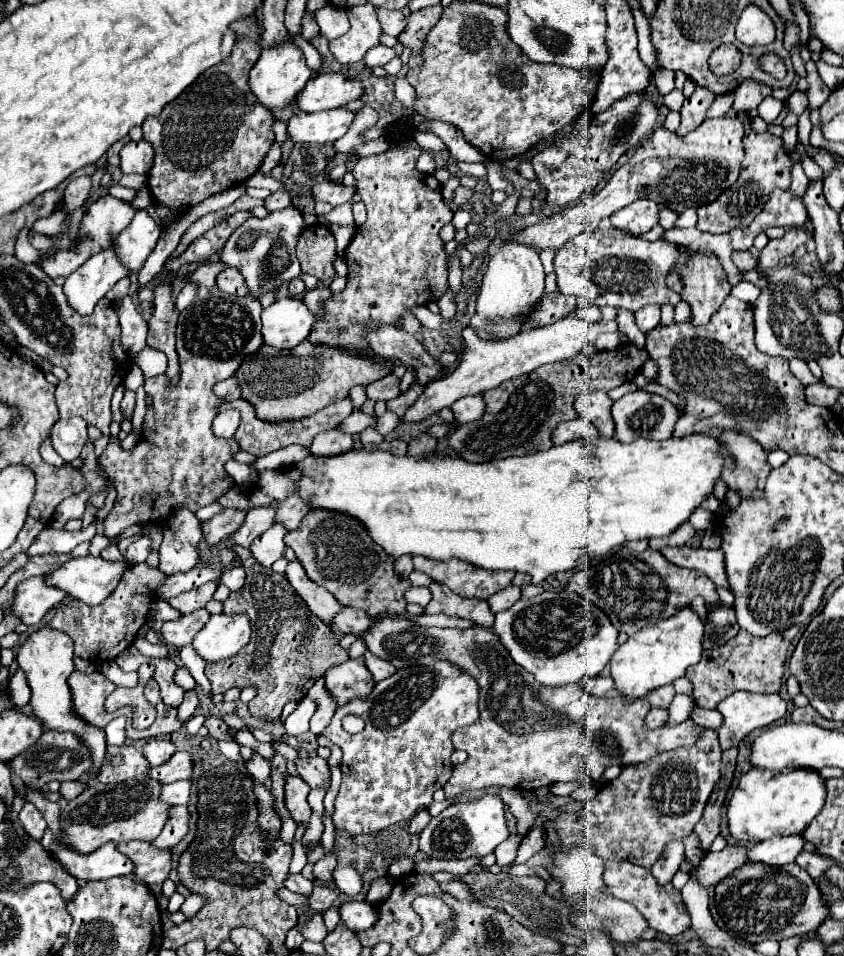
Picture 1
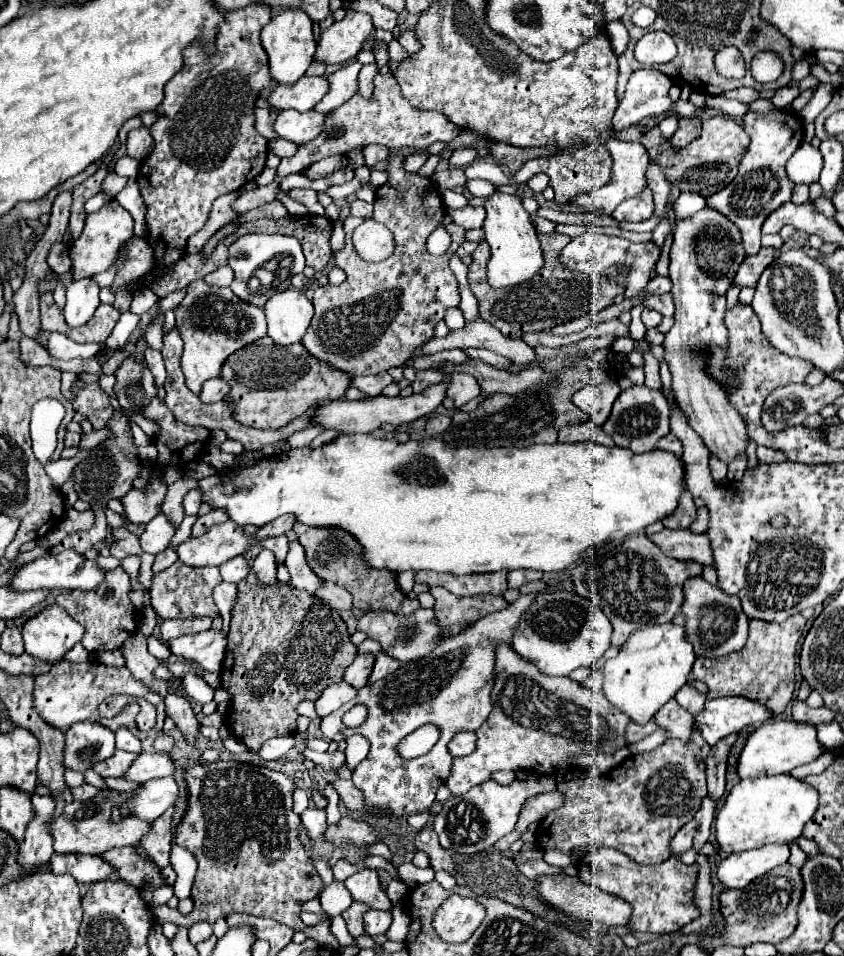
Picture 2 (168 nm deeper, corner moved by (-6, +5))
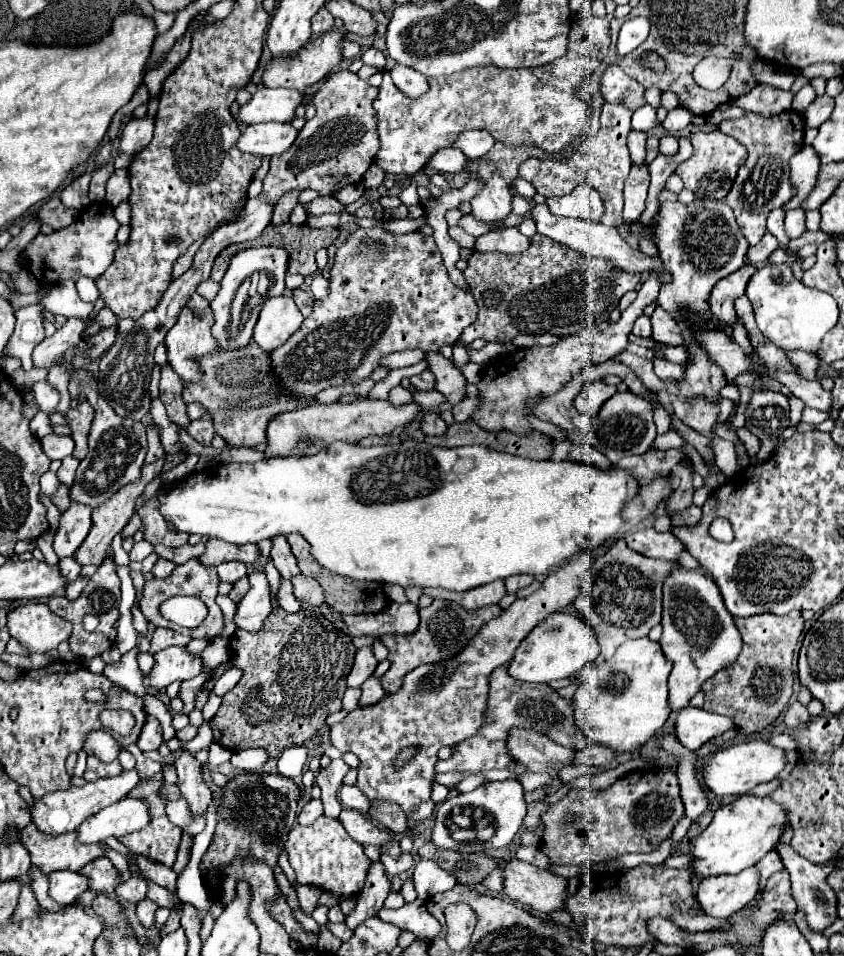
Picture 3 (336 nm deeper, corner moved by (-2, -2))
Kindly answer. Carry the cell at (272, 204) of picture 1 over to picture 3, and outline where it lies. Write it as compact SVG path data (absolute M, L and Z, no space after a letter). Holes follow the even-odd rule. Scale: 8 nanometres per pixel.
M317 197L305 209L311 215L323 215L323 213L341 213L345 211L345 205L335 197Z

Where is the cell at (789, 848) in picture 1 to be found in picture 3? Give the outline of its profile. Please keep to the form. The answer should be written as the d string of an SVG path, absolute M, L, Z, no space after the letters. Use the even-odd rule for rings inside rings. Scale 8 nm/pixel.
M749 867L737 875L719 875L707 877L699 883L695 901L699 911L711 917L731 917L735 911L741 911L757 893L759 873L755 867Z

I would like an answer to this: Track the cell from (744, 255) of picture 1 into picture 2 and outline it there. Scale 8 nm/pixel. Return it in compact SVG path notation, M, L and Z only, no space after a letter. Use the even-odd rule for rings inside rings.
M749 110L743 116L743 120L745 120L743 128L751 138L751 144L739 164L739 174L721 192L711 196L707 200L707 206L715 208L717 212L723 212L723 216L727 216L741 230L743 248L747 256L751 256L761 248L761 226L765 218L783 202L791 200L791 192L795 184L787 178L785 164L793 156L797 146L801 146L803 128L799 124L791 124L791 122L799 122L799 118L795 112L787 112L787 110L773 112L773 114L757 114ZM753 122L759 124L753 128Z

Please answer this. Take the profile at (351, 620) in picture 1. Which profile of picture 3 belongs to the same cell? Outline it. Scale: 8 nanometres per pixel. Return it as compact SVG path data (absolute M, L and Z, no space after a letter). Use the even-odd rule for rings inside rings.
M295 575L291 579L291 583L293 583L293 593L299 601L307 601L311 605L323 605L325 603L323 601L325 599L323 589L315 579L305 577L305 575Z

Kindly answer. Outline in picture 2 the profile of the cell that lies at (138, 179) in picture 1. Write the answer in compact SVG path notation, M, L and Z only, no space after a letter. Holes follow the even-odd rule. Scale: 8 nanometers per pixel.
M109 174L105 180L103 180L103 190L105 192L109 192L111 196L115 196L123 186L127 184L127 178L123 178L123 176L117 176L117 174Z

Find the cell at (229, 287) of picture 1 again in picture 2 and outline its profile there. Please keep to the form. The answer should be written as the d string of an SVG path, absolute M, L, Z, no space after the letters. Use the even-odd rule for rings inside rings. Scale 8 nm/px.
M221 266L221 268L217 268L215 272L207 274L203 280L205 280L207 284L211 284L211 286L229 286L231 280L233 280L233 272L231 272L229 266Z

